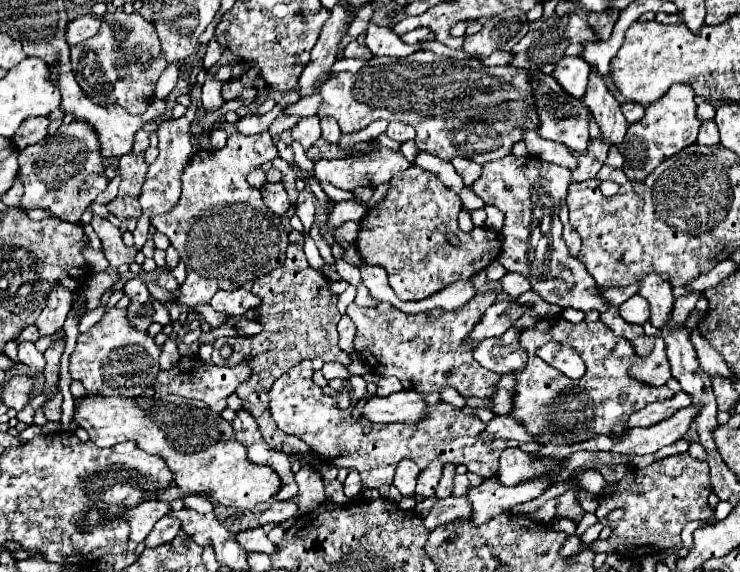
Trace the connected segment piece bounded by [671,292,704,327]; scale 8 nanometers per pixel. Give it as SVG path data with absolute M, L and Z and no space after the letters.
M690 292L687 295L676 298L672 312L671 327L683 325L690 312L696 308L696 303L702 296L704 296L703 293Z

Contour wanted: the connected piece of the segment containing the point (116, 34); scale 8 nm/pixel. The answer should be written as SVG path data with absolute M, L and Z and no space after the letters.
M137 13L131 15L131 23L111 23L107 19L101 21L101 29L93 39L87 39L71 49L71 65L79 87L93 99L97 105L121 105L133 115L145 113L147 105L151 103L155 83L163 69L167 67L157 33L153 25L139 17Z

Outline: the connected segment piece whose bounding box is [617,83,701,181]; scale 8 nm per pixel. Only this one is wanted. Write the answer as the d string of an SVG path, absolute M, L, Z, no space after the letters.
M677 83L659 101L647 105L645 117L641 121L629 125L625 139L617 145L617 149L625 157L623 171L631 181L643 181L659 163L697 139L701 121L695 117L695 107L697 99L693 89L685 87L685 83Z

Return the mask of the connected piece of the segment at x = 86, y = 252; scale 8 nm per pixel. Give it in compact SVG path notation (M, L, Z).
M85 247L81 255L83 255L85 263L91 267L91 271L93 271L93 273L97 273L97 271L105 271L105 269L109 267L109 263L107 263L105 255L103 255L101 251L95 251L93 247Z

